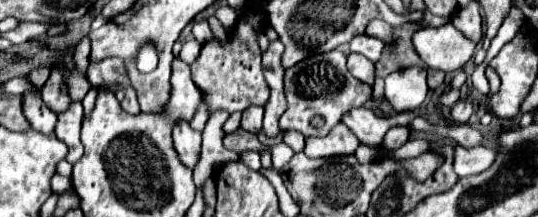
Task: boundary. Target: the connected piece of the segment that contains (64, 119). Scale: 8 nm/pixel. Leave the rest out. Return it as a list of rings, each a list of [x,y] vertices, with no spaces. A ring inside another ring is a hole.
[[[72,101],[66,111],[58,113],[58,123],[56,123],[54,133],[60,141],[64,141],[68,145],[68,153],[64,157],[68,163],[76,163],[84,153],[83,145],[80,143],[82,115],[84,115],[82,103],[78,103],[78,101]]]

